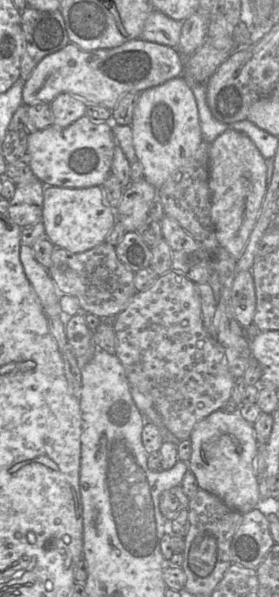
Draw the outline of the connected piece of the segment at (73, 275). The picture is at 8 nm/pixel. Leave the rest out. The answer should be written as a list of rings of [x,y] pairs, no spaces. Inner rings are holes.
[[[107,242],[82,253],[72,253],[55,247],[48,273],[63,293],[78,299],[82,310],[80,313],[90,313],[98,317],[117,316],[137,293],[134,273],[119,260],[115,247]]]

